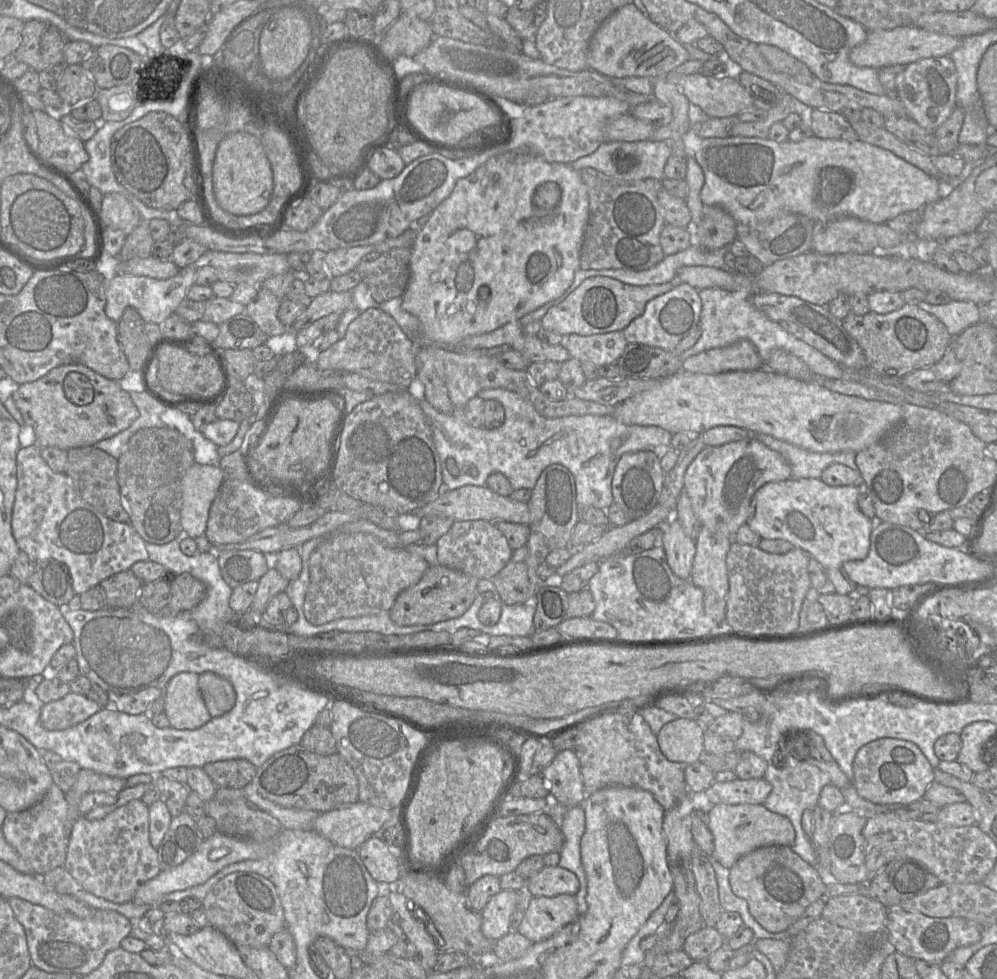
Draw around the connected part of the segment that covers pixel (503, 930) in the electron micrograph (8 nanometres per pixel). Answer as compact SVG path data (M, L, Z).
M501 890L490 898L481 911L481 929L486 938L497 941L510 932L510 917L522 896L523 891Z

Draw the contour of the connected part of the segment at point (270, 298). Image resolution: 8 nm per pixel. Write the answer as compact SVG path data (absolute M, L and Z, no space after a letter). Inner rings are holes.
M262 286L256 297L246 305L247 313L268 337L278 336L286 331L286 326L278 318L281 299Z

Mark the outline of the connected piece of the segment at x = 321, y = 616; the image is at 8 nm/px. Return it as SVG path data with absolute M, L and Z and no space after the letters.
M368 533L339 534L321 543L310 556L310 583L305 596L303 611L307 621L322 625L340 618L352 618L390 611L396 598L404 590L417 584L429 564L404 547L388 548Z

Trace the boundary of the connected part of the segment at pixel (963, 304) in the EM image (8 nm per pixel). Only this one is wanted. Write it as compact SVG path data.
M924 300L918 304L918 307L943 322L953 337L981 321L980 307L971 301L952 300L946 304L933 305Z

